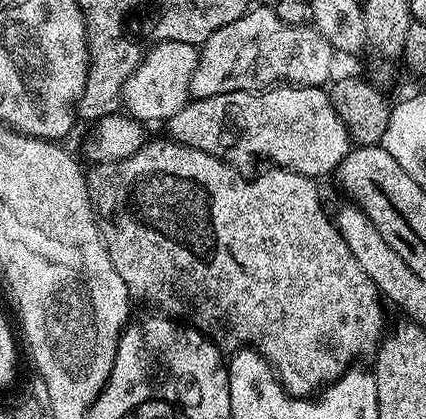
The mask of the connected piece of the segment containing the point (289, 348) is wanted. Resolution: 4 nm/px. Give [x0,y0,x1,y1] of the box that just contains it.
[86,140,385,396]

